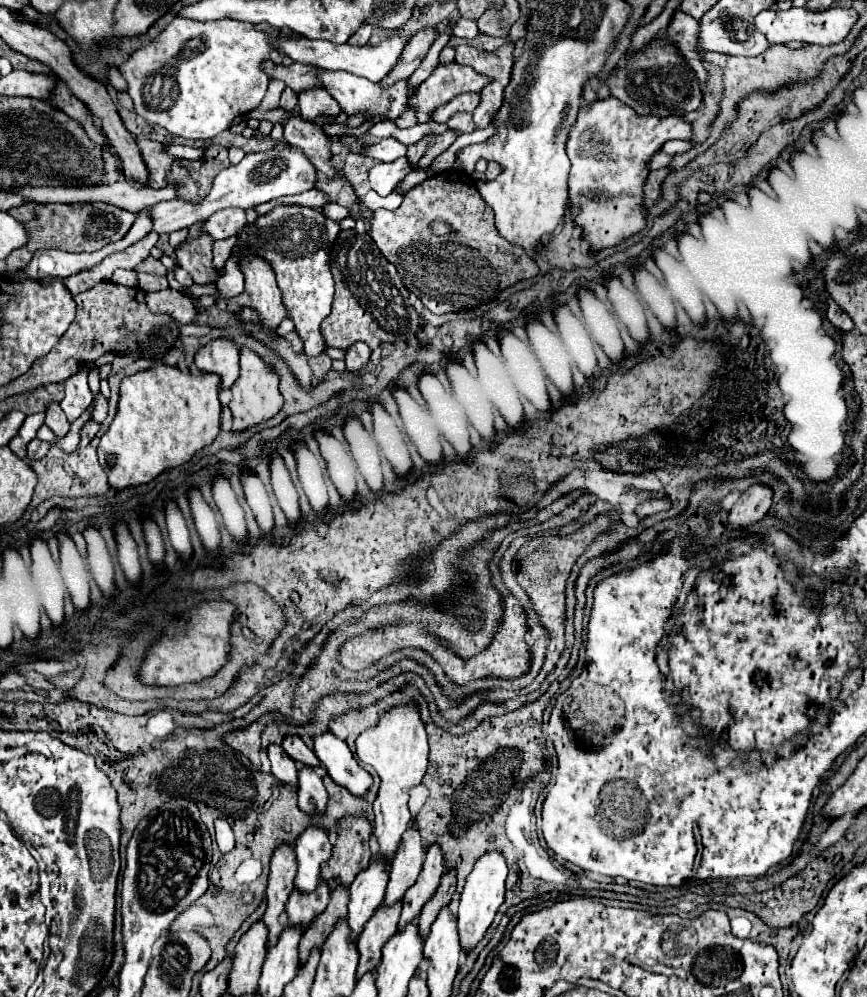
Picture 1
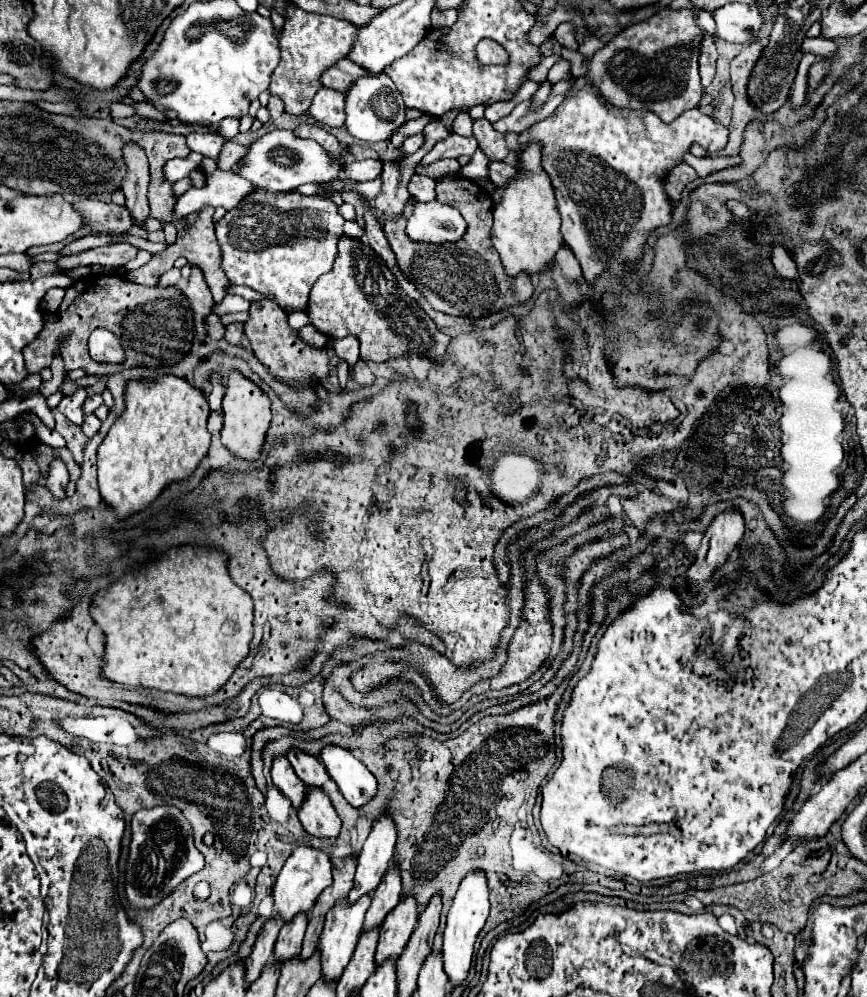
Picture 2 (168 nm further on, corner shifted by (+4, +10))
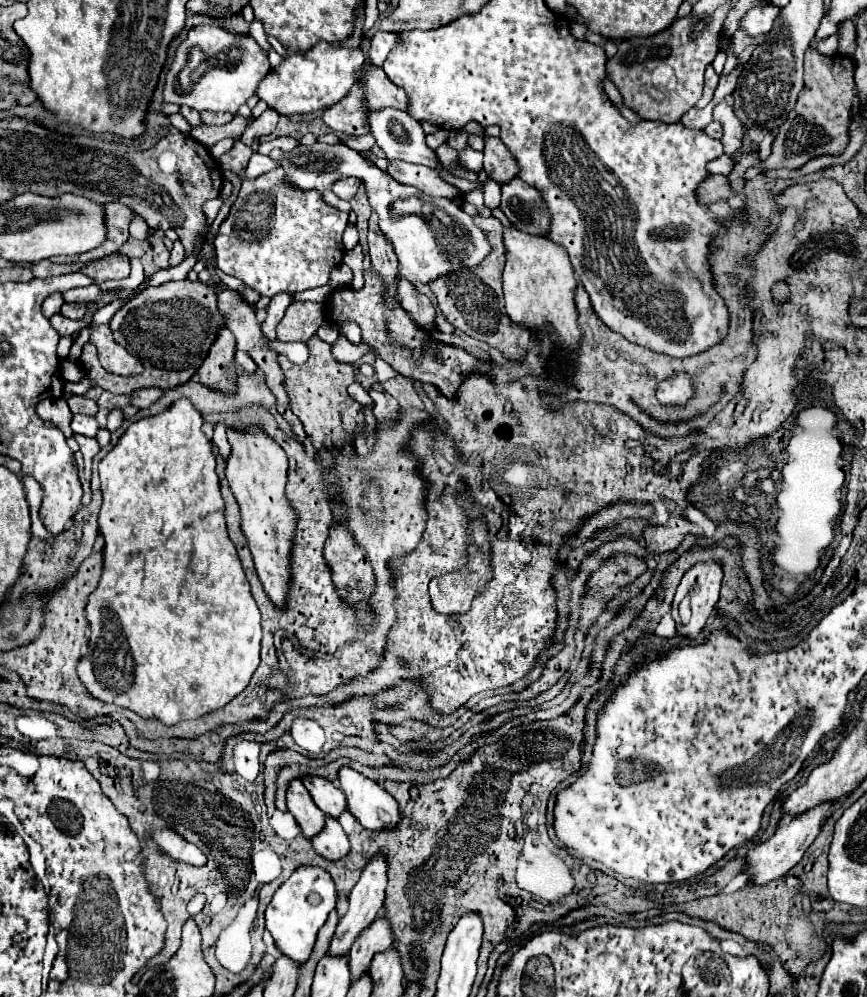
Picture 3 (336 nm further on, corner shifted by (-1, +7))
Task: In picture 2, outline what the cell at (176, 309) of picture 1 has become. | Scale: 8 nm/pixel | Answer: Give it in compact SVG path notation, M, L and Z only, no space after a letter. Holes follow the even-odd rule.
M209 316L207 318L207 330L209 330L209 340L221 340L225 336L225 324L221 322L219 316Z

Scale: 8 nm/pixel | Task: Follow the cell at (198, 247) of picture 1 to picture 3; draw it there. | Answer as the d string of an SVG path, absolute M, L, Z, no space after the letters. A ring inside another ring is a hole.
M220 327L216 339L212 343L204 363L198 369L200 383L208 387L218 387L226 393L234 391L234 379L236 379L236 365L234 361L234 351L236 351L236 341L234 335L228 327Z

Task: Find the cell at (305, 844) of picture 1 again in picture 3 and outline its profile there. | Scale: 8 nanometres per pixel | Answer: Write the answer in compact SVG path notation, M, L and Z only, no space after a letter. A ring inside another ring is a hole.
M300 865L290 879L280 885L270 905L266 907L266 929L272 933L276 945L290 959L304 963L314 947L318 929L326 923L328 913L336 907L336 889L330 873L322 867Z

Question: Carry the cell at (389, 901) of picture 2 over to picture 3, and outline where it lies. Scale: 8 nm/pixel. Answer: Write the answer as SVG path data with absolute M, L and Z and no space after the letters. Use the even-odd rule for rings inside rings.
M386 917L374 919L354 941L350 949L350 967L352 967L352 979L358 979L360 973L368 971L370 961L376 953L386 951L394 943L392 927Z

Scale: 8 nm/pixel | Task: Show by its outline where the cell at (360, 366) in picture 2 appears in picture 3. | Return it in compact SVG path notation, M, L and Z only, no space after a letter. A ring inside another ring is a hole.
M370 389L368 393L374 399L374 415L378 419L384 419L384 421L398 419L400 405L398 405L398 401L390 393L382 393L382 391L376 391L376 389Z

